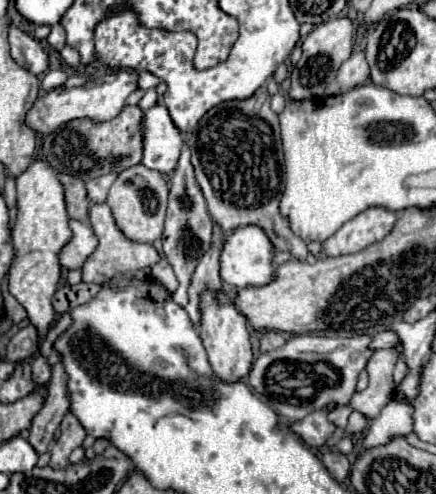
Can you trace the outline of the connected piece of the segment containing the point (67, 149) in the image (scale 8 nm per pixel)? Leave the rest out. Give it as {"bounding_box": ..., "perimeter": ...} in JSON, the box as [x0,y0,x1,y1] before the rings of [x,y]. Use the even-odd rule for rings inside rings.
{"bounding_box":[42,106,144,180],"perimeter":[[[126,106],[118,118],[102,124],[96,124],[90,118],[72,120],[44,138],[42,148],[46,160],[56,172],[70,174],[80,180],[98,178],[102,174],[108,174],[110,170],[122,172],[142,162],[142,150],[144,150],[142,120],[144,120],[144,110],[140,106]]]}

